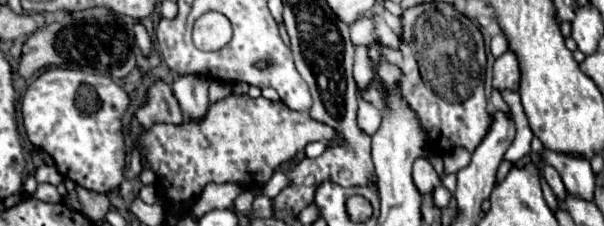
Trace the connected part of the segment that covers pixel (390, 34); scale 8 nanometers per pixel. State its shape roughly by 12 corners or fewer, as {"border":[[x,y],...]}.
{"border":[[382,17],[376,19],[376,35],[380,43],[398,48],[400,38],[388,27]]}

